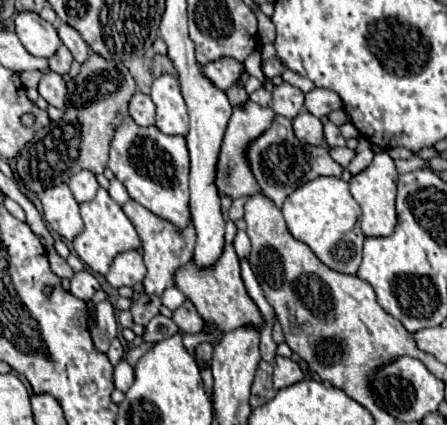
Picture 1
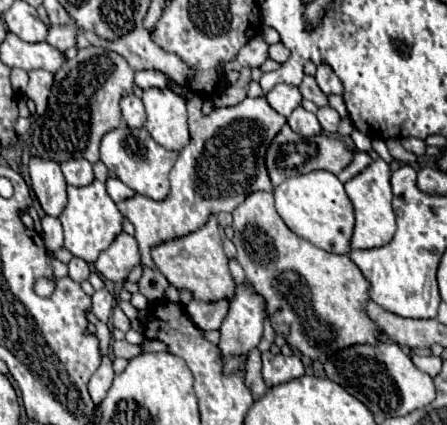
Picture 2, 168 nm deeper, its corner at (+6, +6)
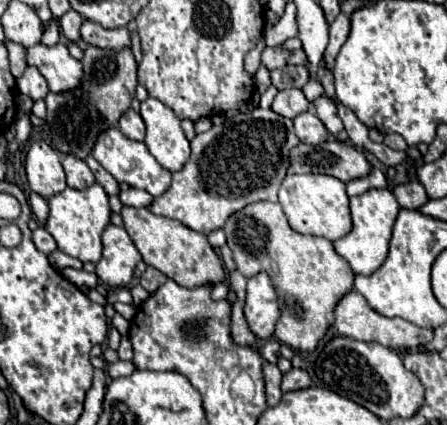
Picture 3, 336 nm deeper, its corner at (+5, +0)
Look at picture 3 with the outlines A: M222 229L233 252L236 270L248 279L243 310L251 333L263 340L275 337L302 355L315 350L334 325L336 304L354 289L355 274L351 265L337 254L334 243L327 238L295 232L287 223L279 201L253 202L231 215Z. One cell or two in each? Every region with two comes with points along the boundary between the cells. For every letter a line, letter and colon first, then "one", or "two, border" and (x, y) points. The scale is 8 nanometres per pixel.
A: two, border (248, 279), (259, 272), (270, 279), (279, 311), (274, 336)

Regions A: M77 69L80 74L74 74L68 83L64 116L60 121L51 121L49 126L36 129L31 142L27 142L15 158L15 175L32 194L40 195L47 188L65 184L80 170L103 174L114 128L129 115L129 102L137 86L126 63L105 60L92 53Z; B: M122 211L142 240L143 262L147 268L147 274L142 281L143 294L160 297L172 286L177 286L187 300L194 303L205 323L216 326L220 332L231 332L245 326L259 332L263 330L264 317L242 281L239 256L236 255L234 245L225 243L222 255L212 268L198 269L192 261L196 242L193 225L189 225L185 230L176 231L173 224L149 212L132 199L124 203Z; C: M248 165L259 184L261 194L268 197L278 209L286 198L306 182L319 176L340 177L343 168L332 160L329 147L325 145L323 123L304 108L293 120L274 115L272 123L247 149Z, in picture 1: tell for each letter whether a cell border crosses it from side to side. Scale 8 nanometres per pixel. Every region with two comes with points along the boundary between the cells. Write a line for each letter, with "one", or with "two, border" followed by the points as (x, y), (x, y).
A: one
B: two, border (191, 261), (188, 261), (175, 272), (174, 281), (176, 285)
C: two, border (291, 121), (293, 133), (302, 142), (325, 146)

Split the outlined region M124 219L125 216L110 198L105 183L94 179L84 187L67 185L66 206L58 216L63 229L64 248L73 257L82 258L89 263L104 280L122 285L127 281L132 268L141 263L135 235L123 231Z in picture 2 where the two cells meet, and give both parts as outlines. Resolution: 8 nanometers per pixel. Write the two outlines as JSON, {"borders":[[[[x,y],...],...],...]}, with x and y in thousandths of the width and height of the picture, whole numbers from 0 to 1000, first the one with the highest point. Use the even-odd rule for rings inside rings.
{"borders":[[[[210,421],[188,440],[150,435],[148,485],[130,508],[141,539],[143,584],[157,591],[163,605],[183,607],[206,626],[224,595],[239,588],[255,560],[275,544],[277,515],[280,508],[246,466],[235,431]]],[[[273,544],[255,560],[246,581],[224,595],[206,631],[233,659],[273,671],[284,661],[295,631],[313,619],[315,598],[302,553]]]]}

